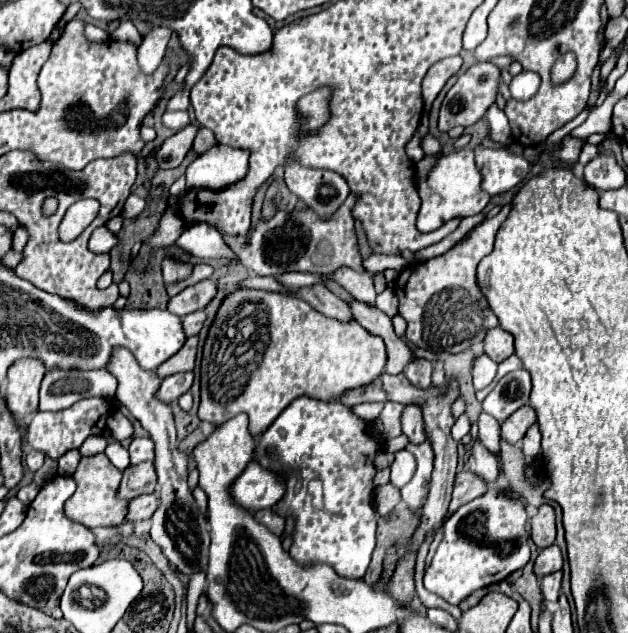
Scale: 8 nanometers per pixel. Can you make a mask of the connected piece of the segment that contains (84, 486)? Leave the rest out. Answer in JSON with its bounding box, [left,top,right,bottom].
[64,454,128,528]

